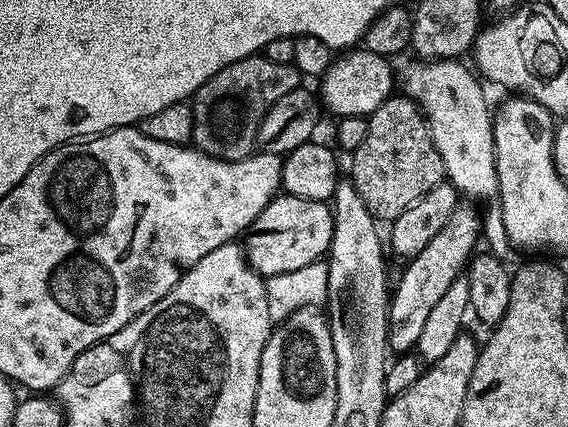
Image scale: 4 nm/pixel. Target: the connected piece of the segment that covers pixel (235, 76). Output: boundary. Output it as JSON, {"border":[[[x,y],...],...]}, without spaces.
{"border":[[[254,55],[245,57],[241,61],[223,67],[203,87],[199,87],[191,98],[193,111],[193,140],[196,148],[211,154],[212,157],[221,157],[225,161],[241,161],[244,157],[252,157],[255,152],[257,139],[257,125],[259,115],[264,114],[269,106],[283,99],[292,89],[302,84],[302,74],[297,72],[296,66],[286,65],[285,61],[273,61],[267,55]]]}

